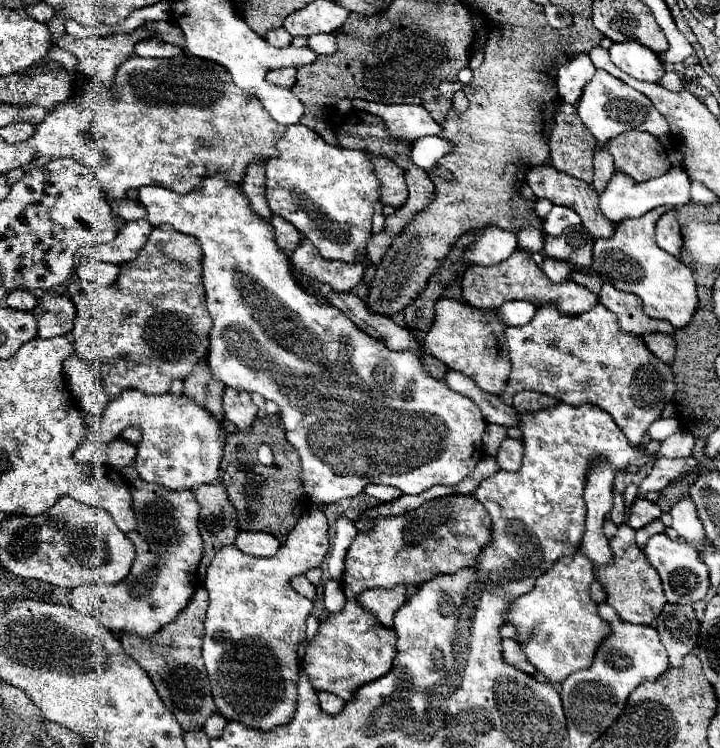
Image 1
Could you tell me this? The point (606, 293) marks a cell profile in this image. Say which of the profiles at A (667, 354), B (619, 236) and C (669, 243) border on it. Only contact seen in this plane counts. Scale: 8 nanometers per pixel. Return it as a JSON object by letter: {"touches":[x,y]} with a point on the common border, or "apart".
{"A":{"touches":[657,333]},"B":{"touches":[641,304]},"C":"apart"}

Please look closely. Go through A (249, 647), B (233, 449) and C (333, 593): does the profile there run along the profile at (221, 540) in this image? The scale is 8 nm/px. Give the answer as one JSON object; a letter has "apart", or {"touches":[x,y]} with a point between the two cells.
{"A":{"touches":[212,560]},"B":{"touches":[231,503]},"C":"apart"}

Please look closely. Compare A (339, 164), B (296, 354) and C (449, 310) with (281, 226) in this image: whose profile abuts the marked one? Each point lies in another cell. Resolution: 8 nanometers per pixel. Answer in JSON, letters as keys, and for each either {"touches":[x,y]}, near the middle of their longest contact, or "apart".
{"A":{"touches":[288,222]},"B":{"touches":[276,239]},"C":"apart"}

